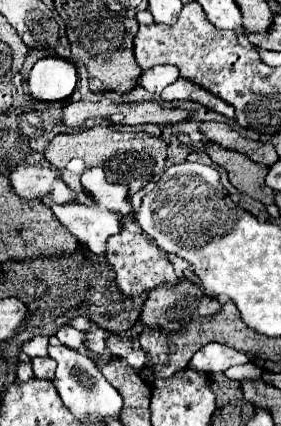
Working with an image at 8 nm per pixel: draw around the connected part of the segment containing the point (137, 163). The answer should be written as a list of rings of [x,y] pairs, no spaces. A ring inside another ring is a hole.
[[[99,124],[83,129],[77,135],[69,135],[69,133],[55,135],[51,143],[45,147],[43,155],[55,169],[59,169],[61,179],[77,193],[83,193],[81,181],[79,181],[83,169],[101,167],[107,173],[109,181],[129,185],[129,195],[133,195],[143,185],[147,185],[153,175],[163,171],[163,163],[167,157],[167,143],[159,137],[153,137],[144,132],[113,131],[107,136],[106,125]]]

